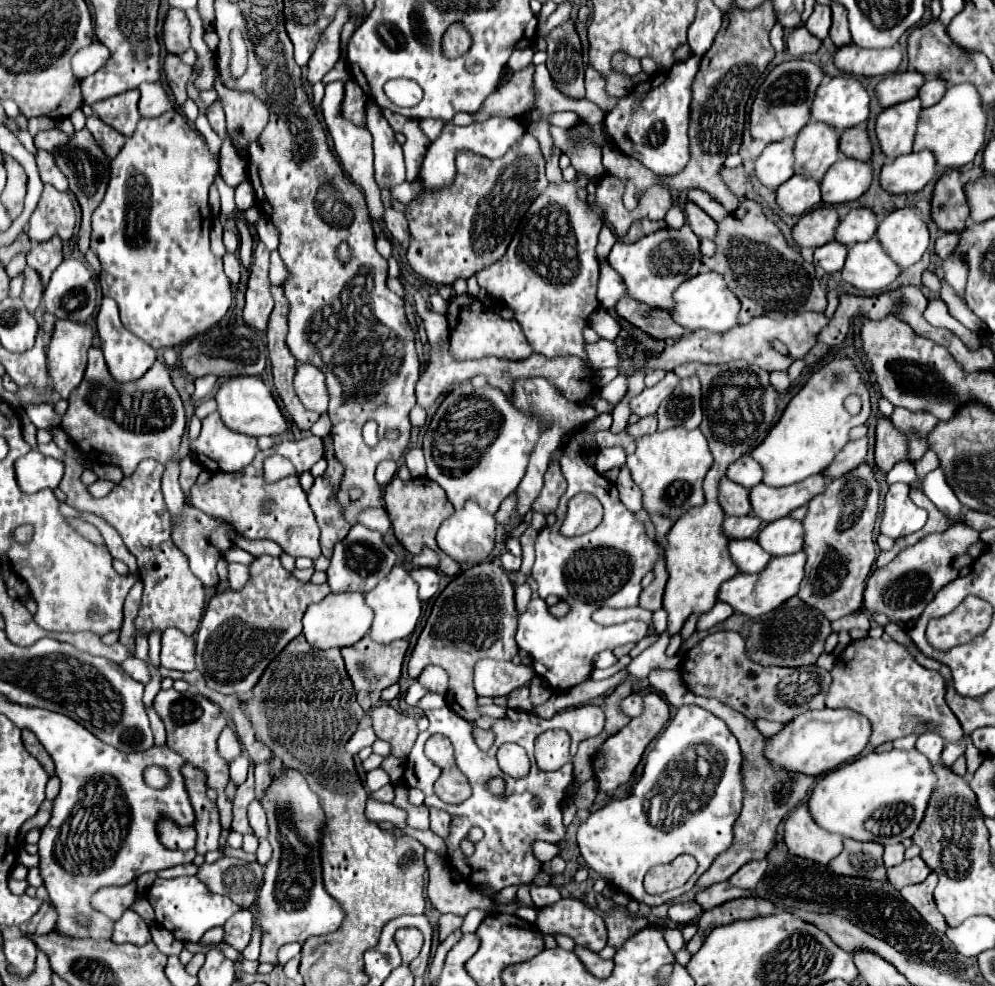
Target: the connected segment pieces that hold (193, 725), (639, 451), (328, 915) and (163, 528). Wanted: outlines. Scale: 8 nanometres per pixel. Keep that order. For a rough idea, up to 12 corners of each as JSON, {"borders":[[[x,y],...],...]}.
{"borders":[[[159,691],[167,747],[207,775],[217,791],[221,827],[233,807],[229,765],[217,755],[227,725],[203,695]],[[699,429],[637,441],[643,509],[677,521],[703,505],[713,463]],[[297,771],[261,805],[273,855],[257,897],[259,961],[337,931],[319,797]],[[65,459],[67,505],[105,519],[137,557],[137,629],[193,635],[205,589],[171,539],[163,465],[101,499]]]}

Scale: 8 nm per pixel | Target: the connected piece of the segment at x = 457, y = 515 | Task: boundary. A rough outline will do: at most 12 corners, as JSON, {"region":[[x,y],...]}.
{"region":[[465,503],[437,531],[453,561],[483,563],[495,547],[495,517]]}

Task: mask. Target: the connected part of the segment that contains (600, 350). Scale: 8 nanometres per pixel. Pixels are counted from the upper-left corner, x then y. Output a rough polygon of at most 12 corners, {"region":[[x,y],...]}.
{"region":[[613,341],[587,343],[585,353],[593,369],[617,367],[631,375],[633,365],[617,353]]}

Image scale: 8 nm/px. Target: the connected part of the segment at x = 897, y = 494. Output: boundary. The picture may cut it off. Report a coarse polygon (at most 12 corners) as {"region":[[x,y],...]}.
{"region":[[909,485],[885,495],[879,533],[899,539],[919,531],[927,511],[909,499]]}

